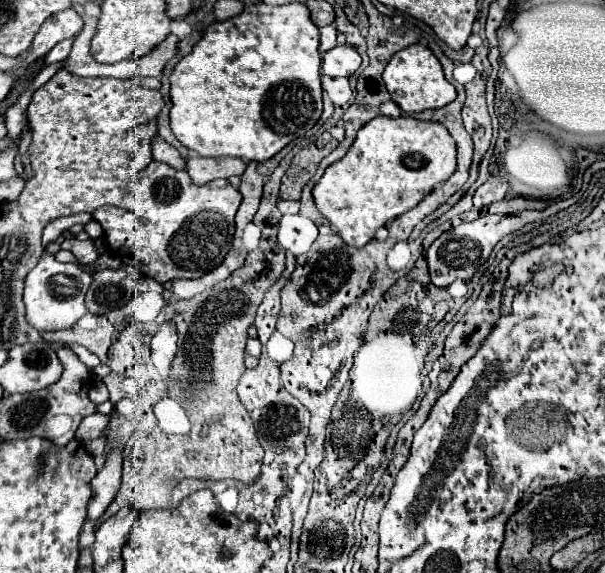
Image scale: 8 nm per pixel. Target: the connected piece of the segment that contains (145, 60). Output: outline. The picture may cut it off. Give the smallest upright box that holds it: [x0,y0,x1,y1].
[138,35,178,77]

